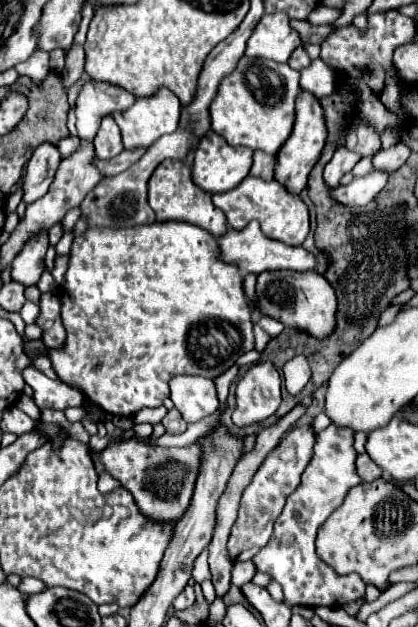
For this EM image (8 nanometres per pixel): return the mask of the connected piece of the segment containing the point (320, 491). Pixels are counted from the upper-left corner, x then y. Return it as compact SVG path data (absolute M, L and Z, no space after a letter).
M330 425L316 435L312 461L304 469L298 489L288 497L282 515L276 519L274 533L268 545L264 545L264 549L260 549L260 553L256 553L256 557L252 559L258 571L268 573L282 585L284 603L288 605L344 607L346 603L364 597L366 583L358 575L336 575L336 571L320 561L314 551L314 541L320 525L326 521L326 517L332 515L334 509L344 503L348 491L354 485L362 483L356 471L356 451L352 445L352 429L338 429L336 425Z

